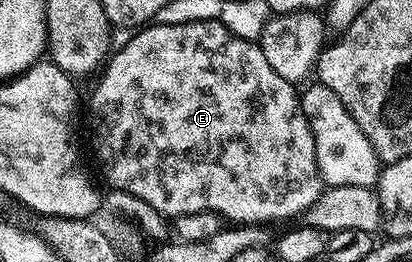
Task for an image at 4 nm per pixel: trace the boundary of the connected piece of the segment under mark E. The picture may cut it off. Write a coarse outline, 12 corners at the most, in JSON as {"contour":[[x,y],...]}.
{"contour":[[217,20],[92,92],[108,188],[165,218],[318,202],[301,93]]}

